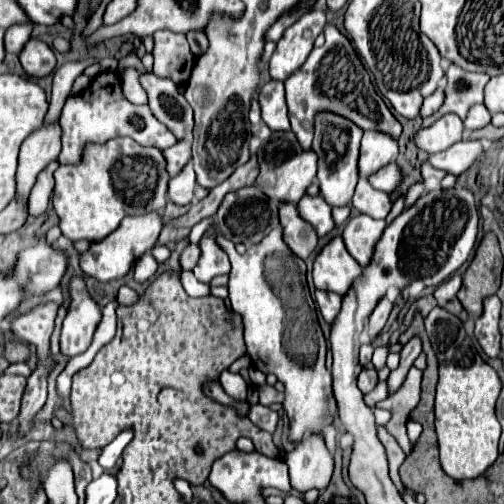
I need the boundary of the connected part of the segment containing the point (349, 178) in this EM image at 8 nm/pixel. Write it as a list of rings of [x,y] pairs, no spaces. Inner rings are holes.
[[[317,114],[315,118],[315,140],[313,140],[313,152],[319,158],[319,190],[321,196],[329,206],[347,206],[353,198],[353,190],[357,184],[357,158],[359,158],[359,140],[361,130],[335,114]]]

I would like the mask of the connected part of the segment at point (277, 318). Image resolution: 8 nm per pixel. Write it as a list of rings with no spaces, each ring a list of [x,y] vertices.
[[[277,226],[277,230],[271,230],[259,244],[251,246],[243,256],[235,252],[233,242],[223,238],[219,230],[217,230],[217,242],[223,246],[223,250],[229,254],[229,260],[231,260],[229,300],[231,300],[231,308],[243,316],[247,352],[255,368],[259,368],[265,374],[267,372],[275,374],[285,384],[283,408],[289,416],[289,426],[291,426],[289,438],[293,442],[299,442],[307,432],[321,432],[331,422],[331,416],[329,416],[331,406],[327,406],[327,396],[331,392],[331,374],[325,368],[327,340],[317,322],[317,308],[307,288],[305,262],[297,258],[293,252],[289,252],[281,234],[281,226]]]

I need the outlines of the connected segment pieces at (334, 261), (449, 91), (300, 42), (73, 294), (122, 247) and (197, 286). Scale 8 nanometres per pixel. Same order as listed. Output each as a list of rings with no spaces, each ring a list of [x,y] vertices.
[[[333,238],[315,258],[313,264],[313,282],[317,290],[335,292],[345,296],[353,280],[361,278],[363,268],[357,266],[355,258],[345,250],[341,238]]]
[[[451,64],[447,68],[447,88],[445,88],[445,102],[443,106],[423,118],[423,126],[429,126],[433,124],[437,118],[453,112],[457,114],[461,120],[465,120],[469,108],[473,104],[481,104],[483,102],[483,86],[489,82],[489,76],[487,74],[477,74],[477,72],[467,72],[455,64]]]
[[[311,10],[285,30],[269,62],[269,74],[273,80],[285,82],[295,70],[301,68],[301,64],[305,64],[307,56],[313,50],[313,42],[321,34],[323,26],[325,26],[325,12]]]
[[[73,276],[69,280],[69,308],[61,330],[61,352],[67,356],[85,352],[101,318],[101,306],[89,294],[83,276]]]
[[[159,214],[125,218],[121,222],[121,226],[113,234],[109,234],[101,242],[93,242],[89,246],[89,250],[81,254],[79,266],[81,266],[83,274],[87,274],[87,276],[91,276],[91,278],[95,278],[99,282],[111,282],[111,280],[123,278],[131,270],[135,260],[141,258],[147,250],[151,250],[155,246],[161,228],[163,228],[163,224],[161,224],[161,216]]]
[[[192,271],[181,272],[181,284],[189,296],[207,296],[209,294],[209,284],[199,282]]]

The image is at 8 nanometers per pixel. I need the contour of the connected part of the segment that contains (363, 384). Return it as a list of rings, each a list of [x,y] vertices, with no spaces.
[[[363,368],[361,374],[359,374],[359,382],[357,382],[357,386],[359,386],[359,390],[361,390],[363,394],[367,394],[367,392],[371,392],[371,390],[375,388],[377,382],[379,382],[379,378],[377,378],[377,370],[375,370],[375,368]]]

